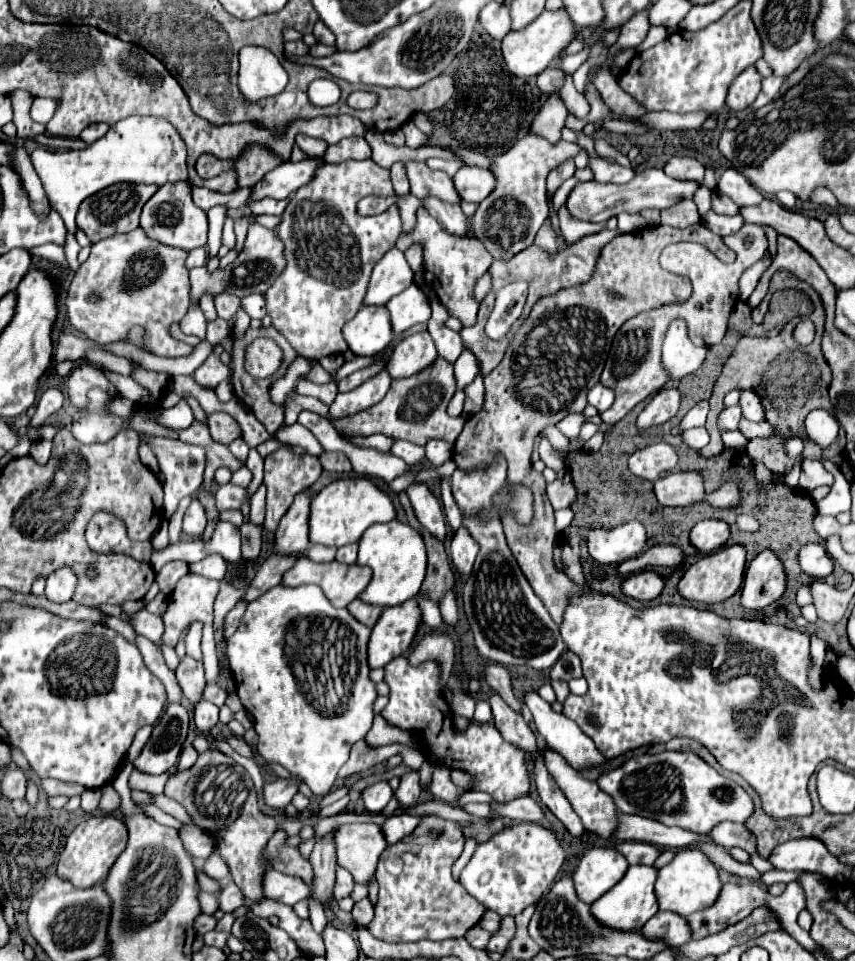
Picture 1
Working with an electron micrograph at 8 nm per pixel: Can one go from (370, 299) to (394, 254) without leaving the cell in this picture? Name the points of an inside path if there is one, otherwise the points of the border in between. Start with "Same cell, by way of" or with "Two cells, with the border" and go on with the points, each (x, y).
Same cell, by way of (376, 293)

